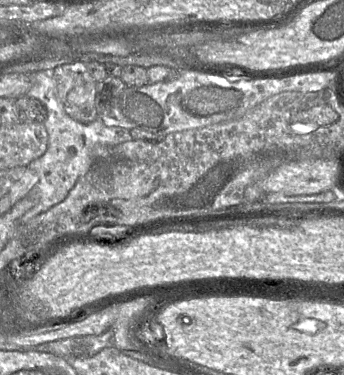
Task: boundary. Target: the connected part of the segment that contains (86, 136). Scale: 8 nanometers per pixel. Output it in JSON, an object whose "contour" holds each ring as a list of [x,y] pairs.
{"contour":[[[38,71],[31,73],[31,88],[28,90],[27,94],[30,97],[40,100],[46,108],[47,115],[44,124],[48,132],[48,147],[41,157],[27,165],[39,175],[39,182],[36,185],[38,203],[23,215],[22,224],[46,212],[67,197],[78,179],[84,175],[95,162],[95,160],[93,160],[94,146],[104,145],[114,147],[130,140],[143,140],[157,143],[162,141],[165,137],[159,136],[155,132],[137,128],[127,130],[123,127],[108,127],[101,119],[96,119],[90,123],[81,123],[74,120],[64,110],[57,95],[55,82],[49,72]]]}

